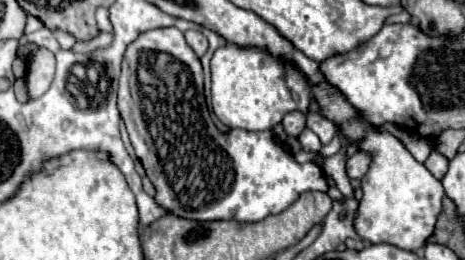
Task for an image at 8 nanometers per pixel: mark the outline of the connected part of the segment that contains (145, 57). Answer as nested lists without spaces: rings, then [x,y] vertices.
[[[177,27],[145,31],[127,47],[121,65],[117,107],[135,155],[155,187],[155,203],[177,217],[193,221],[235,219],[253,223],[285,211],[305,191],[327,191],[327,179],[321,167],[315,163],[297,163],[291,151],[277,141],[273,129],[229,129],[221,133],[215,127],[203,95],[201,61]]]

